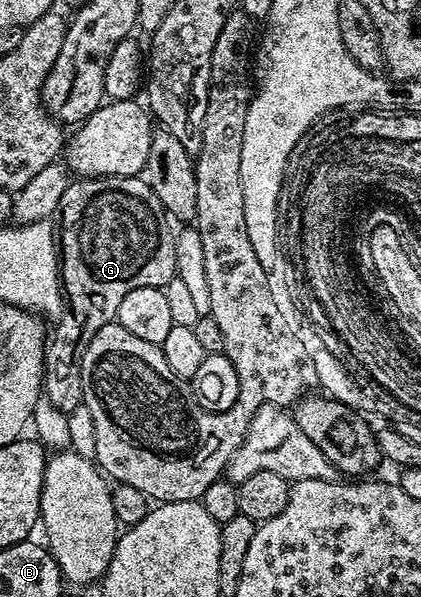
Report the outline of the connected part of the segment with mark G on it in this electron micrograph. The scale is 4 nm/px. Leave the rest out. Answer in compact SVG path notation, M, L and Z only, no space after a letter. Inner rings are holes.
M137 175L75 178L60 197L56 219L60 224L60 286L66 308L46 344L42 390L58 411L69 413L83 404L82 358L88 341L104 325L117 320L120 301L132 289L165 289L168 281L176 278L175 232L170 231L160 197Z

